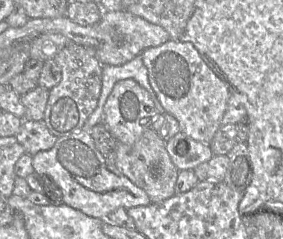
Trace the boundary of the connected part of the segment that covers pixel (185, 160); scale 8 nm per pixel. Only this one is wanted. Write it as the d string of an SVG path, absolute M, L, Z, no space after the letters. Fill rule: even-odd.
M181 131L166 141L166 150L179 171L194 170L214 155L210 145L196 141Z

